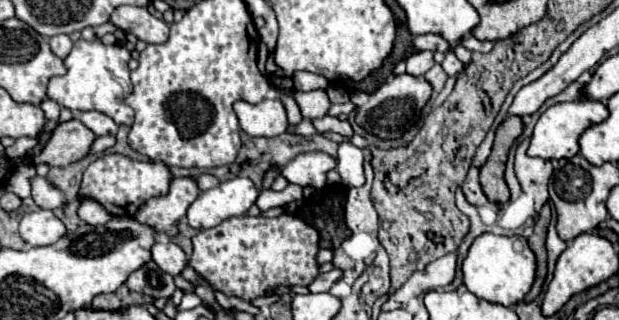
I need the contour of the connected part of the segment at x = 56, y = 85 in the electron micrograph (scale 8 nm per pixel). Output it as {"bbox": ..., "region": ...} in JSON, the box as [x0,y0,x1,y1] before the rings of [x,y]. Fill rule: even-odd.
{"bbox":[47,38,133,126],"region":[[[79,38],[73,44],[71,54],[65,58],[67,74],[55,76],[49,80],[47,96],[55,100],[59,106],[69,110],[97,110],[113,118],[117,124],[131,126],[133,124],[133,110],[121,102],[121,98],[129,96],[133,86],[129,80],[129,66],[131,54],[123,46],[107,46],[101,40],[85,40]]]}

